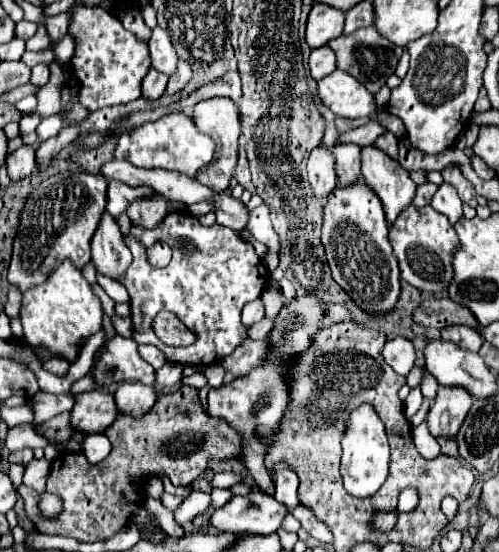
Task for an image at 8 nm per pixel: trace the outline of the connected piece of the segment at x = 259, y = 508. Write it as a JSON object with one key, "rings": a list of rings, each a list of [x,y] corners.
{"rings":[[[252,491],[246,497],[236,495],[230,503],[220,507],[210,523],[224,533],[270,535],[280,529],[286,515],[286,507],[274,497],[268,497],[262,491]]]}

